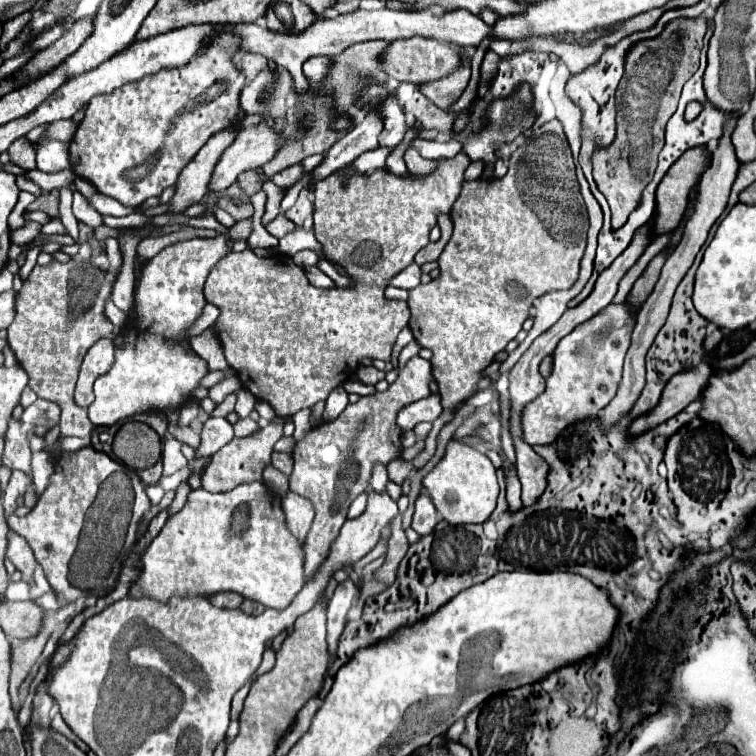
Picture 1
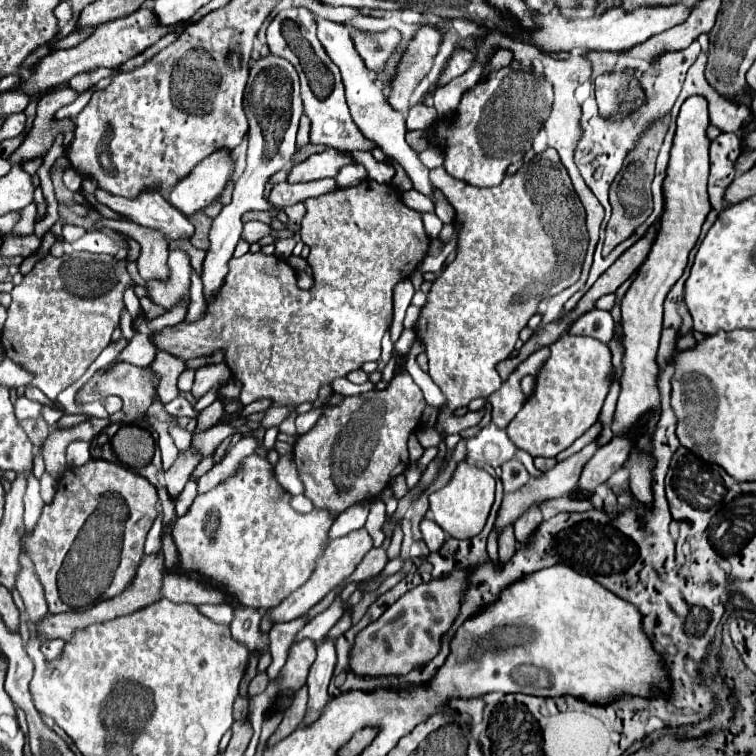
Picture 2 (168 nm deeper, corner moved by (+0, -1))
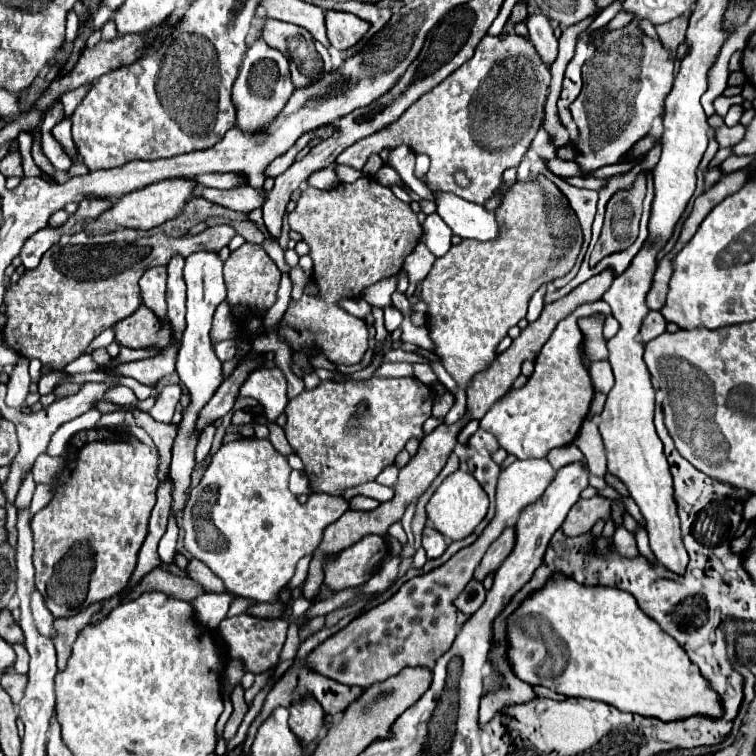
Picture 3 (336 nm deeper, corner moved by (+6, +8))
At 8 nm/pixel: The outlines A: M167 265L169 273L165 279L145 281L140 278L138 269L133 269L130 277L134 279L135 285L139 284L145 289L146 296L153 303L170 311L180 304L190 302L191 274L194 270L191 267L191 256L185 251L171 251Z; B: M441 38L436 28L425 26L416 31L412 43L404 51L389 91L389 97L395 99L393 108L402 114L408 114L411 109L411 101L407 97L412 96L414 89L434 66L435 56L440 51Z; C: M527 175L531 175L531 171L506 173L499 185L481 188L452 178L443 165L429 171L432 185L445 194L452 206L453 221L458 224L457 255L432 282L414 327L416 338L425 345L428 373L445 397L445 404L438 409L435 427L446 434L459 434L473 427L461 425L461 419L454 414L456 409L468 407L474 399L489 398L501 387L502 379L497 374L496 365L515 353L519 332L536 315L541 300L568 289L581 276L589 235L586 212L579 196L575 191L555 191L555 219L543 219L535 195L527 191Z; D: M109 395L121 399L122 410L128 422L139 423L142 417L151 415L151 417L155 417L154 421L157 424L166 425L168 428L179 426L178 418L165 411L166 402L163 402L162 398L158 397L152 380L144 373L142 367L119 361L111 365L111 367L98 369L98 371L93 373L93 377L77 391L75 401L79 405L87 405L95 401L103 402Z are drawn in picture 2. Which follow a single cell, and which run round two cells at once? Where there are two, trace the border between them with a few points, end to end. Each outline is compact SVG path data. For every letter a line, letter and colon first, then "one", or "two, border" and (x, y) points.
A: one
B: one
C: one
D: one

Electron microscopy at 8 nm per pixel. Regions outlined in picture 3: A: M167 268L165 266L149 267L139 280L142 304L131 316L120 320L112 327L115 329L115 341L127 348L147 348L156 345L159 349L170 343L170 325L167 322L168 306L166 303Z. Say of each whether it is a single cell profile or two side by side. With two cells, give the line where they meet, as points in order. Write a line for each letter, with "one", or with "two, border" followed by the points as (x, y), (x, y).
A: two, border (142, 304), (160, 323), (167, 322)

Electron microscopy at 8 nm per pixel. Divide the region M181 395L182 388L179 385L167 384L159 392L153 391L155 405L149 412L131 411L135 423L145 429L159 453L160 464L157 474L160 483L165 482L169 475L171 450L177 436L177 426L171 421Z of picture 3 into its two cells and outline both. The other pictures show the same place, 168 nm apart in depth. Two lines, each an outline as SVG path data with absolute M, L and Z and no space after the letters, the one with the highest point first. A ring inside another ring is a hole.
M167 384L159 392L153 391L152 396L155 398L155 405L149 410L149 417L156 422L170 424L173 414L176 411L175 406L180 402L182 388L179 385Z
M133 410L131 414L135 423L145 429L146 434L151 437L151 440L156 446L155 450L158 451L160 456L157 474L160 483L163 483L169 475L171 450L174 439L177 436L177 426L172 423L156 422L156 420L149 417L148 412L142 412L142 410Z

